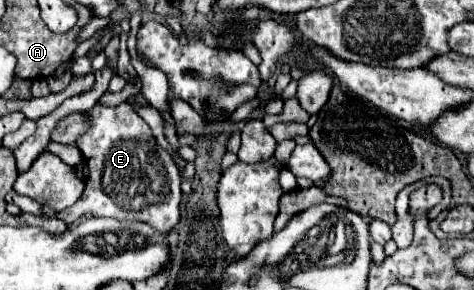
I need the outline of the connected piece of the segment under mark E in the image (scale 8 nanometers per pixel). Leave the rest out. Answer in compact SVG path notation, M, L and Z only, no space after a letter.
M95 105L85 113L89 129L77 139L77 147L89 167L81 199L57 213L67 225L85 213L93 217L113 217L119 221L143 221L159 229L165 237L179 223L181 181L169 153L155 141L151 127L127 105Z

